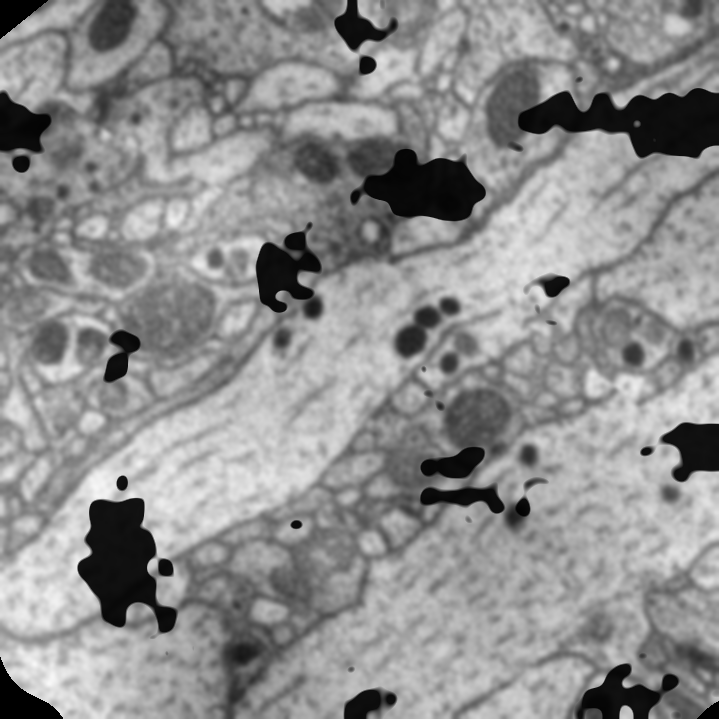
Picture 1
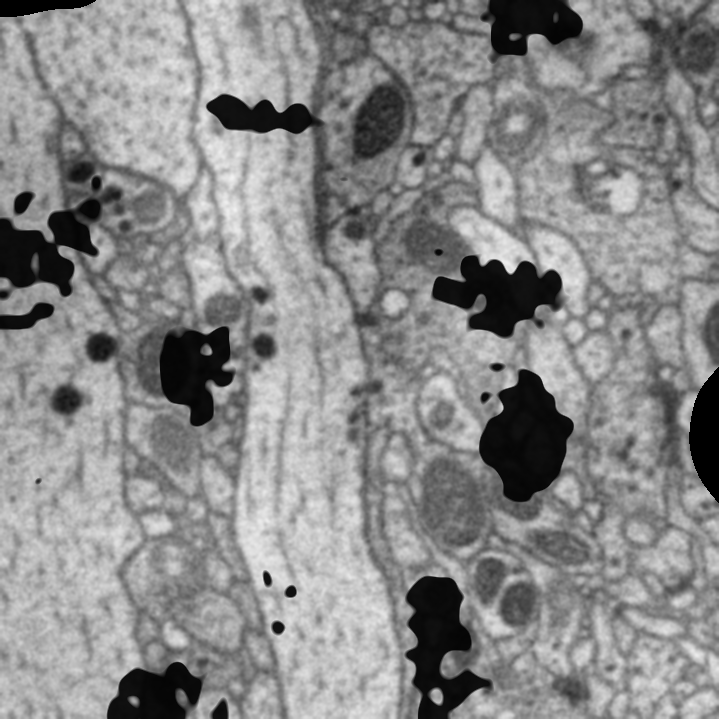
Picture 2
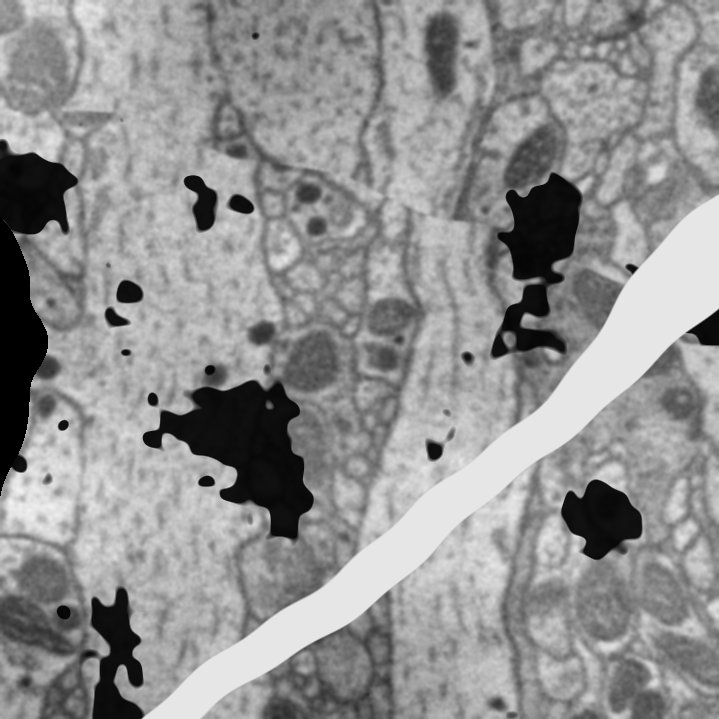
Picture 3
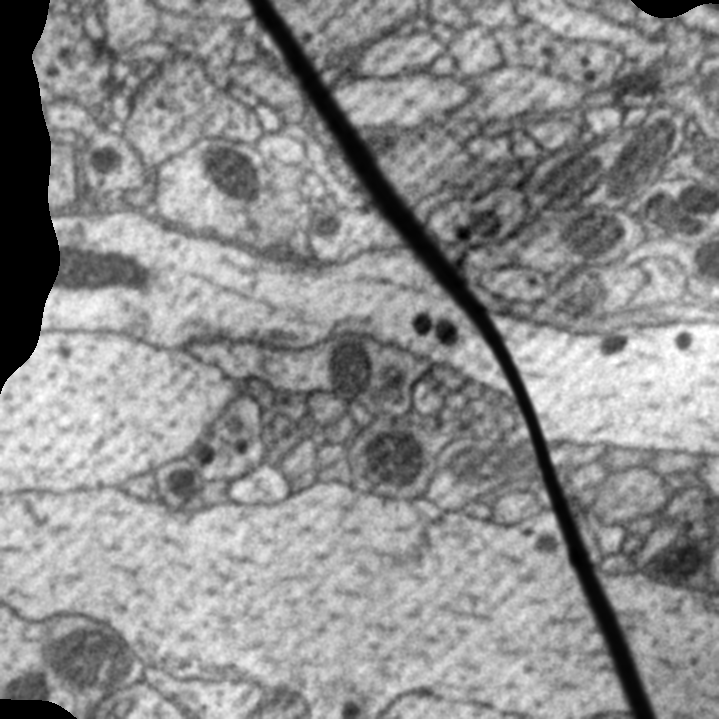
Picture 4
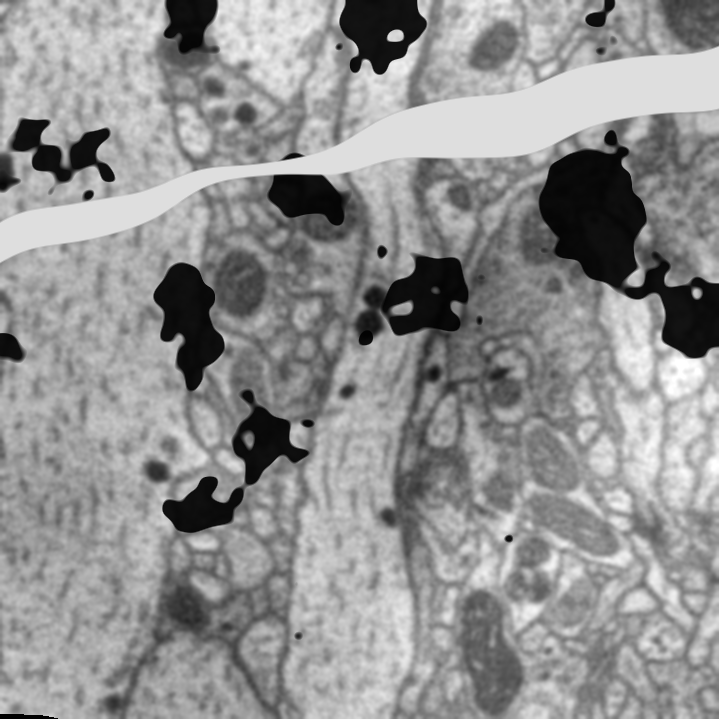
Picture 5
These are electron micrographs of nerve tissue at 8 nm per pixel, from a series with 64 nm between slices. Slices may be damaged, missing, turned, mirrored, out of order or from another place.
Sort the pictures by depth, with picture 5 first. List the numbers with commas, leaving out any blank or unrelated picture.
5, 4, 3, 2, 1

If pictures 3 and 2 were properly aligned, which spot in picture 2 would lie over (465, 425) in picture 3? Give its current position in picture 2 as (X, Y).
(318, 395)

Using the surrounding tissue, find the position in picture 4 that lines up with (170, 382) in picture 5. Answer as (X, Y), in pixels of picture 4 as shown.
(485, 538)

